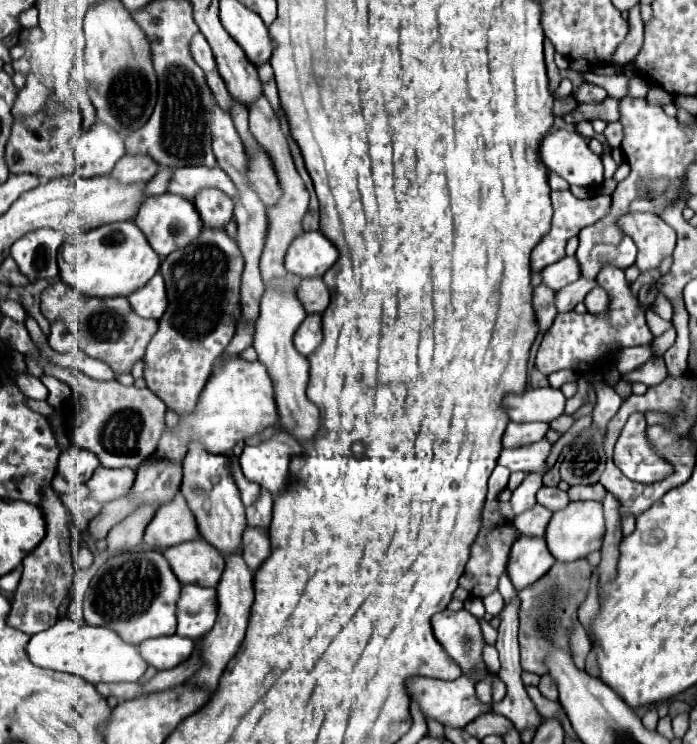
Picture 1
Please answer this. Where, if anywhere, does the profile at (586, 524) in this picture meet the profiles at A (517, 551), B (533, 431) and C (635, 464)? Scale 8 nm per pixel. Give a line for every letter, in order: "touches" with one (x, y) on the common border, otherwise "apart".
A: touches (549, 549)
B: apart
C: apart

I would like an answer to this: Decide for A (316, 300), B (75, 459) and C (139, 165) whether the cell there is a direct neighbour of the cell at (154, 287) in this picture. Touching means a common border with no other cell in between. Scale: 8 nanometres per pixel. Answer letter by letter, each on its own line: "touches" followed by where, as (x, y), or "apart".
A: apart
B: apart
C: apart

